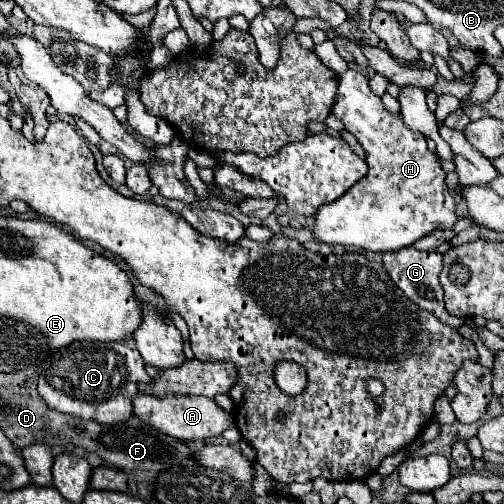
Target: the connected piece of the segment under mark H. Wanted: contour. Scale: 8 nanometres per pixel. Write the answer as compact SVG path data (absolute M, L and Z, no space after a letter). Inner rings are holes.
M349 68L345 74L339 76L337 100L335 100L335 106L333 106L331 114L337 116L337 118L345 124L345 130L351 132L351 134L357 138L357 142L363 146L363 150L365 150L365 154L367 154L365 160L367 160L367 164L369 164L369 172L363 176L363 180L359 180L359 182L357 182L347 194L343 194L339 200L321 206L319 212L315 212L315 216L313 216L313 218L315 218L315 224L313 224L313 230L311 230L311 232L313 232L313 238L315 238L317 242L321 242L321 244L331 244L331 246L335 246L335 244L357 246L357 248L363 248L363 250L369 250L369 252L385 252L385 250L399 250L399 248L411 246L413 242L417 242L419 238L431 234L433 230L445 230L445 228L451 228L451 226L455 224L455 220L457 220L457 214L455 214L455 198L453 198L453 194L447 190L445 172L441 170L441 166L439 166L439 162L437 162L437 154L433 154L433 152L427 150L427 142L425 142L425 136L423 136L423 134L409 130L409 128L403 124L403 120L401 120L399 114L393 116L393 114L389 114L389 112L385 110L381 98L371 92L371 88L369 88L369 78L367 78L367 76L363 76L359 70L353 70L353 68Z

